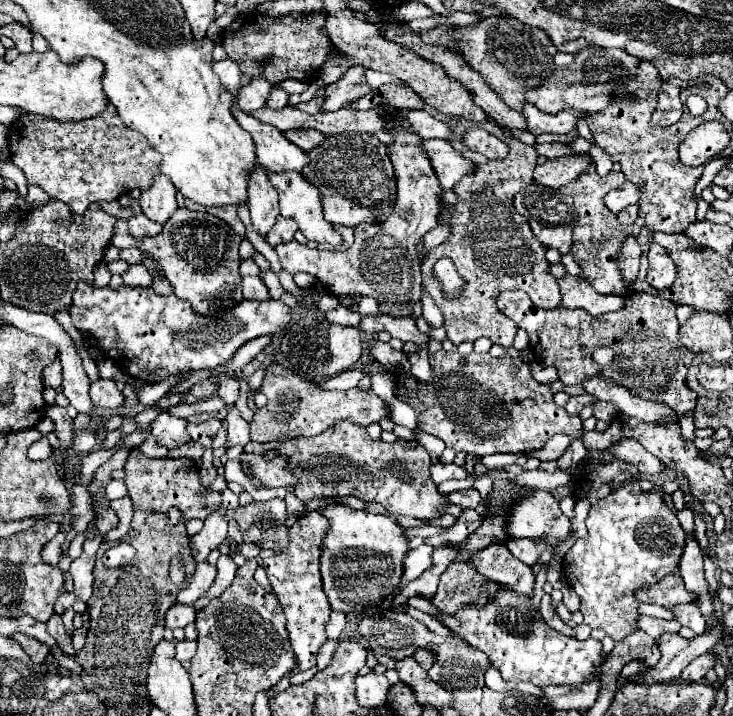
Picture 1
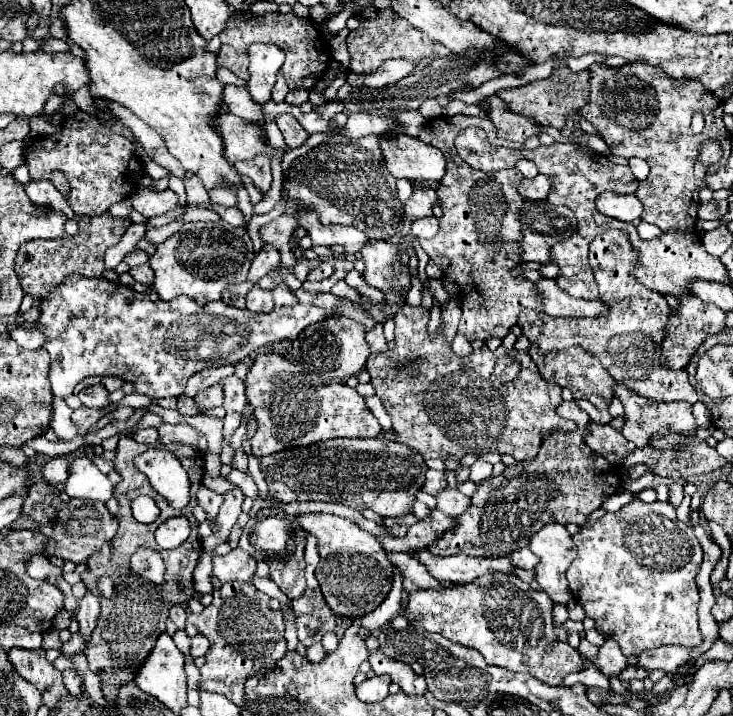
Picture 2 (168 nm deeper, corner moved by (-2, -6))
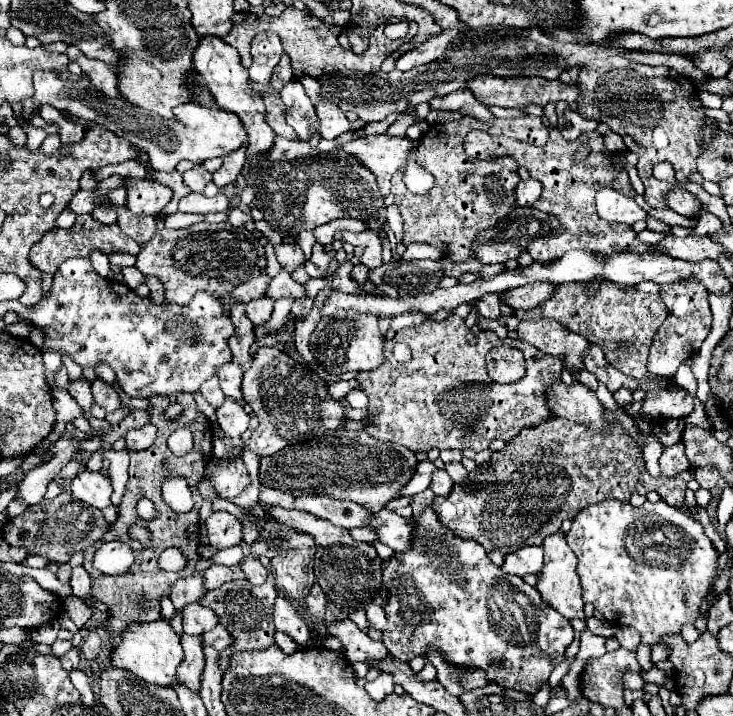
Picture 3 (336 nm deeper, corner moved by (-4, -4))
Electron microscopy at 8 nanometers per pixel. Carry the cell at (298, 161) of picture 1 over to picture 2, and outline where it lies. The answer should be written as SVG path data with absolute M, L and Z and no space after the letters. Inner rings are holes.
M219 113L213 117L211 125L215 125L215 131L223 139L223 155L227 161L239 161L239 159L251 159L259 153L269 153L269 157L283 157L283 151L273 149L259 133L263 129L257 129L257 125L245 123L233 113Z

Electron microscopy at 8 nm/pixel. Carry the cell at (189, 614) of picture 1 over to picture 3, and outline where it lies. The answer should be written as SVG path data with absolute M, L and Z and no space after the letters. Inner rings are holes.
M191 575L191 577L179 579L179 581L171 587L169 599L173 601L177 613L183 613L183 609L185 609L189 603L201 601L205 593L207 593L207 589L205 589L205 577L203 577L203 575Z

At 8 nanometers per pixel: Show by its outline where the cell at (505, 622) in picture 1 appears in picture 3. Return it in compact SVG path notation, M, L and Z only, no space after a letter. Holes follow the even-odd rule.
M425 509L421 521L415 527L413 549L395 555L383 567L383 583L391 591L385 603L389 625L383 631L383 643L395 659L409 663L415 655L425 655L427 647L437 647L447 661L459 667L483 667L487 679L505 687L535 693L545 683L557 663L563 659L567 645L573 641L573 627L569 621L543 603L539 591L527 585L517 575L505 575L501 567L495 567L485 549L475 541L455 537L445 529L433 509ZM499 635L509 635L499 639Z

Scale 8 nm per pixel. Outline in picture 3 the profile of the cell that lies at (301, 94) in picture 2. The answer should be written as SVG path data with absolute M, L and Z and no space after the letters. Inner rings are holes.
M291 81L281 89L281 99L287 107L287 121L297 131L299 139L307 141L307 127L317 121L314 105L299 81Z

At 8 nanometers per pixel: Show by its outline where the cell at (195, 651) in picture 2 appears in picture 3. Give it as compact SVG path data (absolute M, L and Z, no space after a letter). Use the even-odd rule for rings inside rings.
M217 625L215 629L211 629L211 631L205 631L203 635L201 635L201 641L203 641L203 645L205 643L209 643L211 647L215 647L217 651L221 651L221 649L225 649L225 647L229 647L231 643L231 639L229 639L231 635L227 633L227 629L225 627L221 627L221 625Z

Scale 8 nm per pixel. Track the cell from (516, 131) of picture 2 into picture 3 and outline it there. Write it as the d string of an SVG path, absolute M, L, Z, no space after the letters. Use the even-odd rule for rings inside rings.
M459 89L445 97L435 97L433 101L429 101L429 105L431 109L459 111L461 115L469 115L481 123L489 123L489 119L493 119L493 113L489 111L489 107L485 107L469 89Z

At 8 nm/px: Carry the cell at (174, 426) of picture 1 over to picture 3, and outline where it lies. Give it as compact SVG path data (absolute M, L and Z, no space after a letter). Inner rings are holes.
M153 423L141 427L141 429L133 429L133 431L127 431L125 435L125 441L127 441L127 449L133 449L133 451L141 451L141 449L147 449L149 445L153 445L155 441L155 435L157 435L157 429Z

